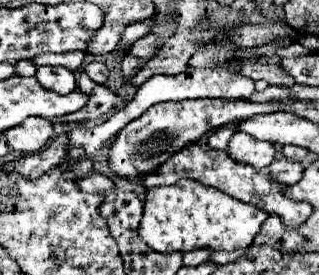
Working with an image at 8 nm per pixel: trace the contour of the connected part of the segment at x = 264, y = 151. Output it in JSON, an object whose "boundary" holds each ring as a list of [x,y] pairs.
{"boundary":[[[234,132],[226,152],[238,162],[248,162],[248,166],[258,166],[258,170],[270,166],[276,156],[276,148],[272,142],[256,140],[244,132]]]}

